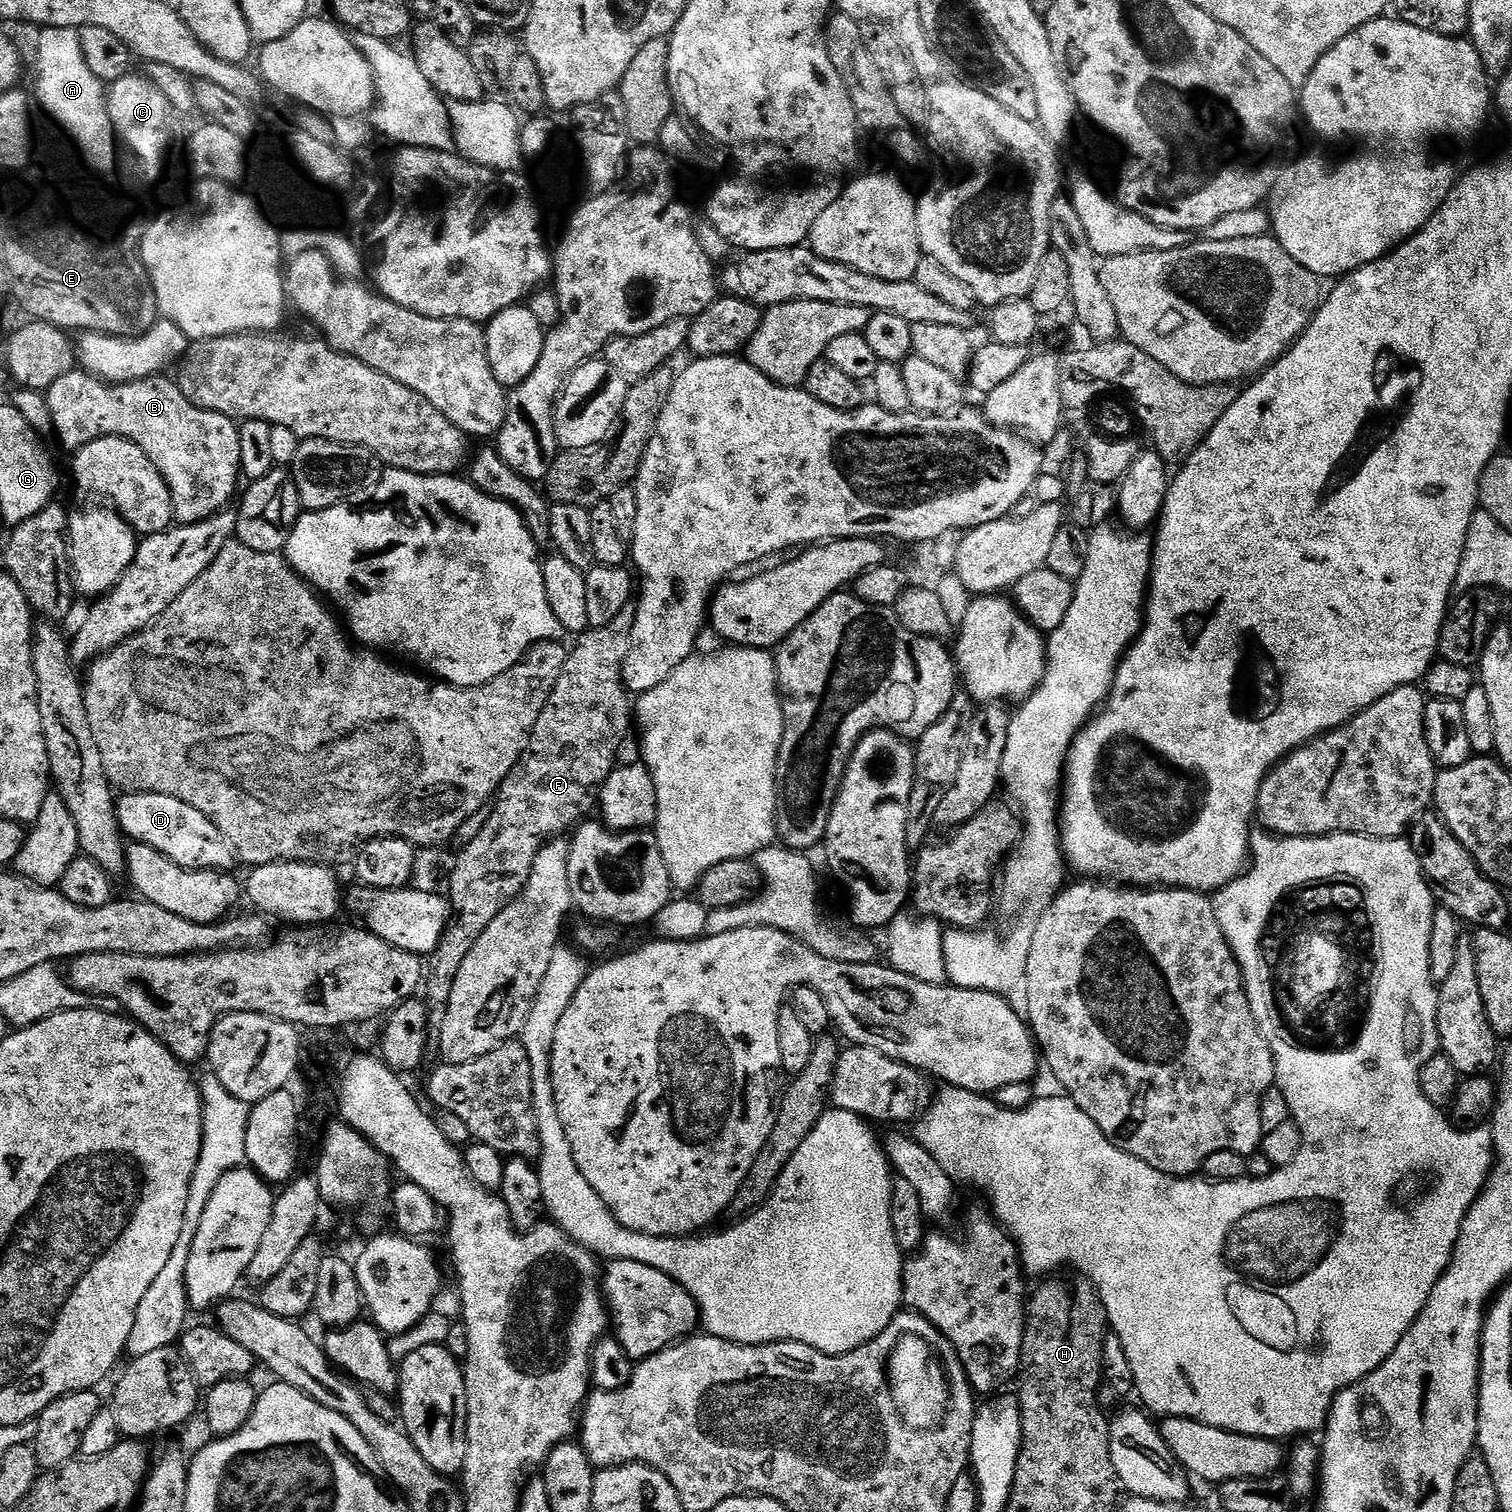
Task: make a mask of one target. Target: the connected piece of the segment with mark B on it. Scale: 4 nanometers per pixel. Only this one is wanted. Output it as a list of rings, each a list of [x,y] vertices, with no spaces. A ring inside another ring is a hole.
[[[74,370],[70,374],[66,374],[62,378],[58,378],[58,382],[54,382],[54,386],[50,386],[47,390],[48,405],[50,406],[50,414],[52,415],[52,431],[55,439],[60,439],[60,444],[64,448],[69,448],[72,454],[85,448],[90,442],[94,442],[98,438],[106,438],[107,436],[125,436],[130,442],[134,442],[138,446],[142,446],[142,450],[156,464],[156,469],[164,475],[164,480],[168,483],[168,487],[172,489],[173,497],[177,501],[184,503],[183,519],[190,524],[196,524],[200,520],[207,520],[209,516],[216,515],[217,512],[227,509],[228,504],[237,495],[236,483],[242,480],[242,467],[240,459],[242,458],[242,446],[240,445],[240,430],[237,421],[231,420],[226,414],[218,414],[210,410],[202,410],[198,406],[194,406],[190,402],[190,398],[186,398],[186,394],[177,386],[175,379],[169,378],[167,375],[148,376],[145,380],[131,380],[128,384],[110,384],[106,380],[93,376],[91,372],[83,370]]]

